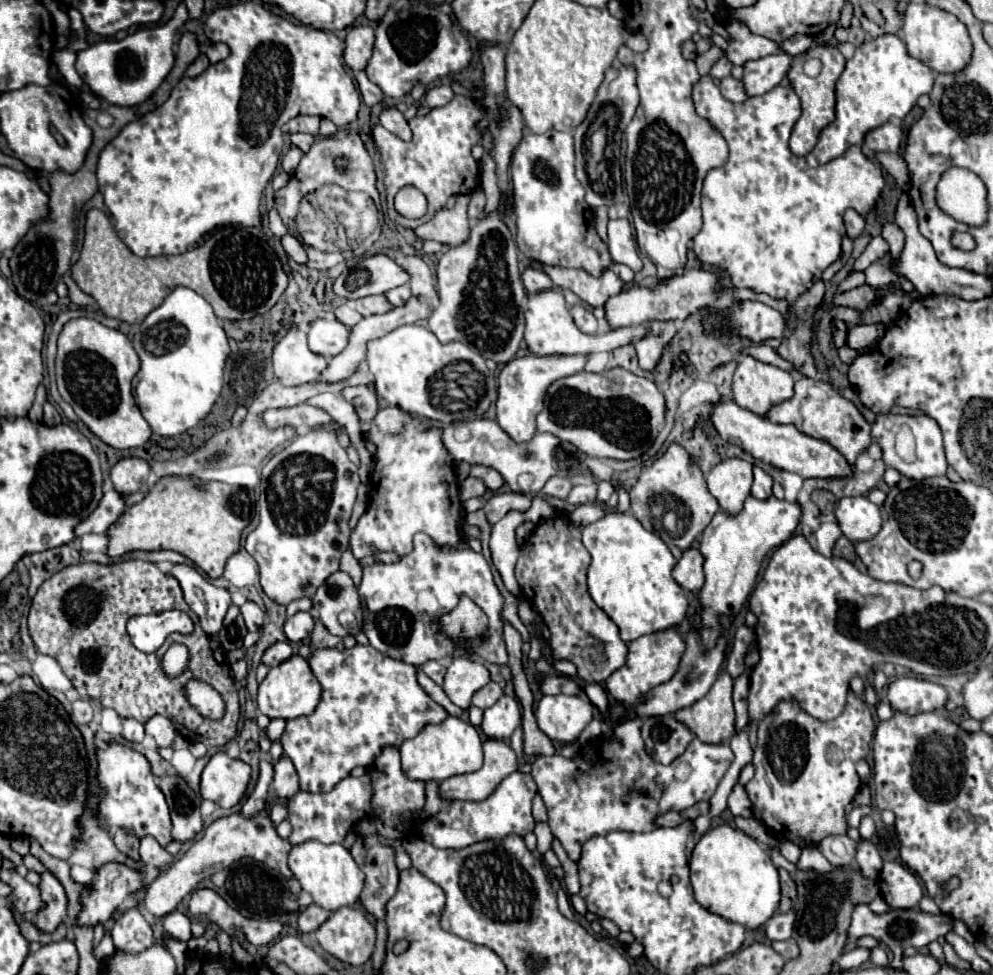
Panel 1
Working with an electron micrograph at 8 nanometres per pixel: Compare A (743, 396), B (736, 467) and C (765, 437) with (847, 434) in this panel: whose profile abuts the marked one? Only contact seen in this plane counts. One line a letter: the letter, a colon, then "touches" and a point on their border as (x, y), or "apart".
A: touches (784, 399)
B: apart
C: touches (811, 437)

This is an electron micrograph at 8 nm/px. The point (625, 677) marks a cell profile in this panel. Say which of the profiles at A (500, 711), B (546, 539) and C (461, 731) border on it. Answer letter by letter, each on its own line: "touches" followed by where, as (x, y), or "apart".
A: apart
B: touches (621, 666)
C: apart

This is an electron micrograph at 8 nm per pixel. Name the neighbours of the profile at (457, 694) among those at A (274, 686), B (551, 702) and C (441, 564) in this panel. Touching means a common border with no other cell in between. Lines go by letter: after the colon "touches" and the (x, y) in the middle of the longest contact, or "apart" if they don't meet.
A: apart
B: apart
C: touches (457, 656)

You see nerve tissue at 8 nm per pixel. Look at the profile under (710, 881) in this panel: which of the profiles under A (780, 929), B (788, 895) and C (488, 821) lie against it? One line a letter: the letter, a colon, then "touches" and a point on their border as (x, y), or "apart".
A: touches (767, 919)
B: touches (779, 887)
C: apart

